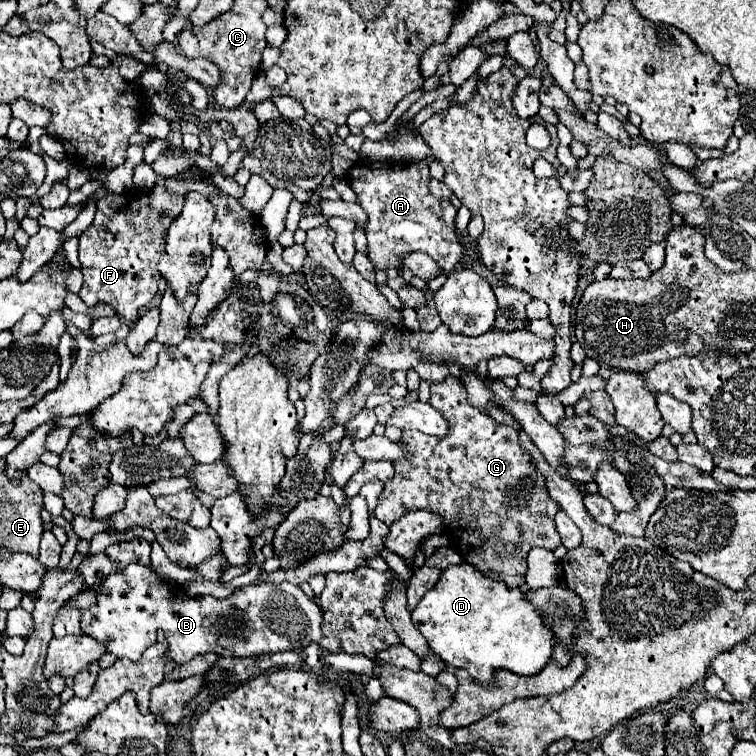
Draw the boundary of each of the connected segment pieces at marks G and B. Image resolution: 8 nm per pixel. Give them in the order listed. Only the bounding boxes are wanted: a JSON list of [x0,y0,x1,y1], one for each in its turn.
[[374,376,560,586],[82,564,322,664]]

